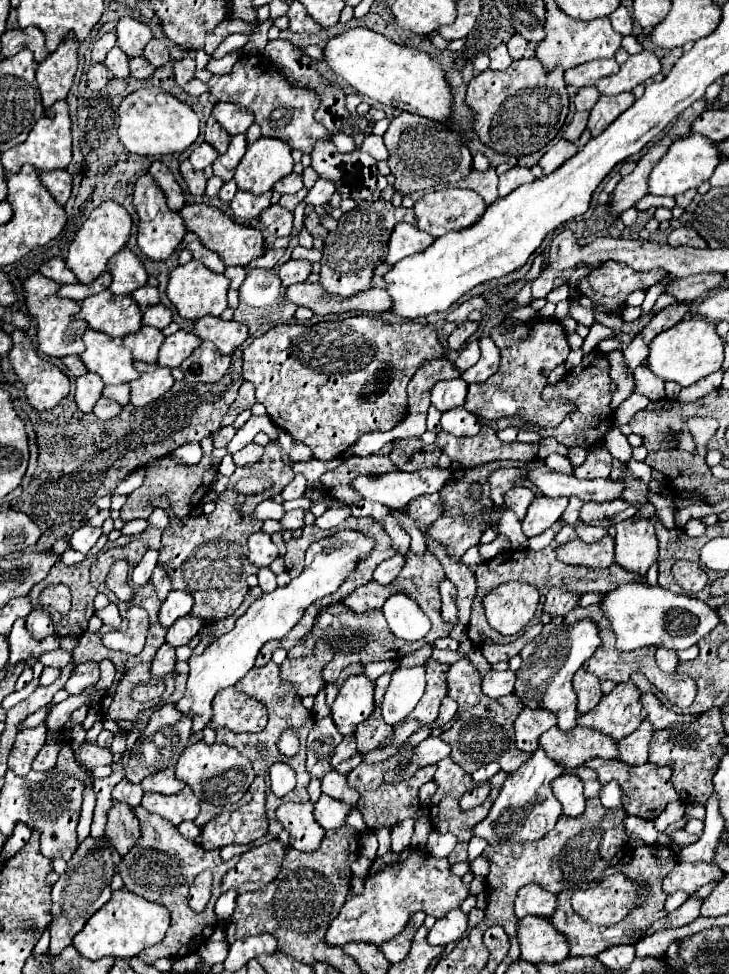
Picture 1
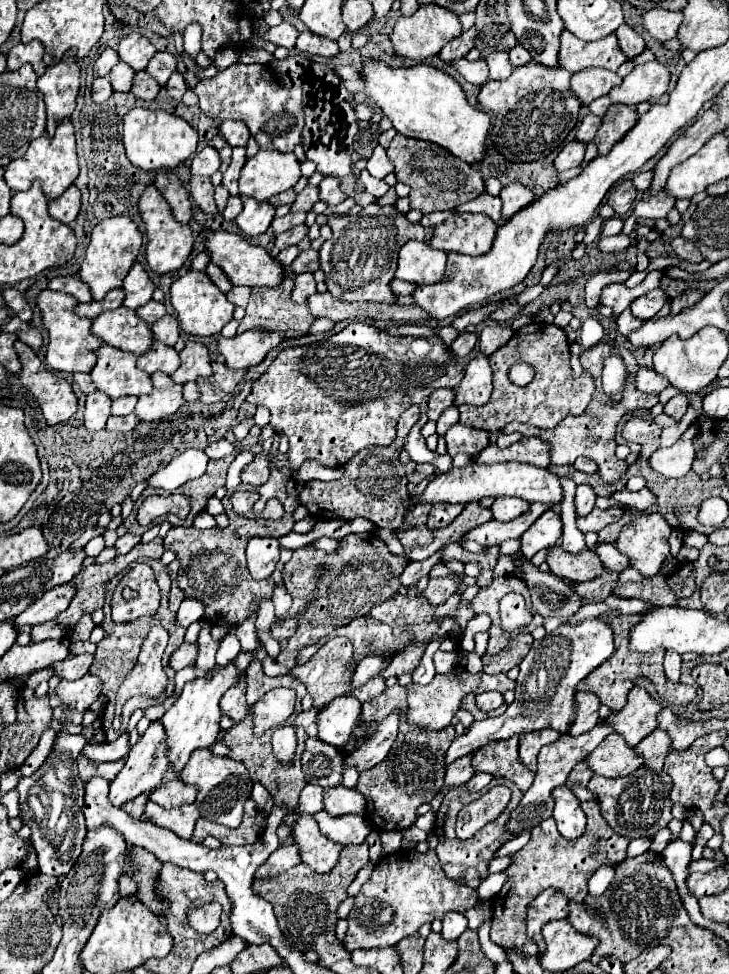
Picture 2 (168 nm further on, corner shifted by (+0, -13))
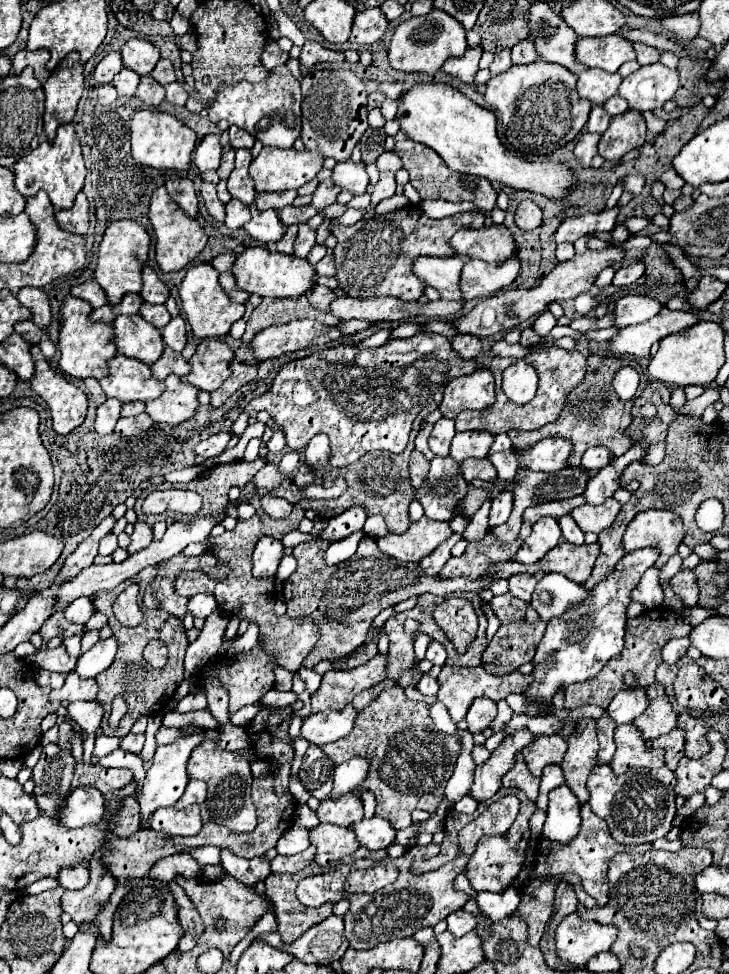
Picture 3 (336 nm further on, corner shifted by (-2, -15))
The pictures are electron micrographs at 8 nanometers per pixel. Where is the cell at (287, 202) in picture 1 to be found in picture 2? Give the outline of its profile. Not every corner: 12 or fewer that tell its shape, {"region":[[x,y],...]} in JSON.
{"region":[[316,186],[296,196],[290,212],[308,212],[320,198]]}

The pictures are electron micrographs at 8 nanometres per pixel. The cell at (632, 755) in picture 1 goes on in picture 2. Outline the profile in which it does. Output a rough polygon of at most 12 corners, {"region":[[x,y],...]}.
{"region":[[656,728],[634,750],[644,766],[662,770],[668,734]]}

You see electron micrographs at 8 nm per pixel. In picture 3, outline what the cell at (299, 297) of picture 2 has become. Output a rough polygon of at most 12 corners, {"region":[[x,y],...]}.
{"region":[[312,288],[310,304],[320,312],[330,308],[336,294],[330,288]]}

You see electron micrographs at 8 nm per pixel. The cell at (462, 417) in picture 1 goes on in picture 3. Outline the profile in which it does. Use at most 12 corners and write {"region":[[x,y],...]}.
{"region":[[462,432],[452,440],[458,462],[484,458],[494,444],[488,432]]}

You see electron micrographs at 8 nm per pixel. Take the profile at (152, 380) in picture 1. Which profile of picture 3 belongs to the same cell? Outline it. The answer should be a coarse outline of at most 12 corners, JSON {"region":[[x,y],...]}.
{"region":[[168,376],[146,402],[154,422],[182,424],[200,406],[198,388]]}

